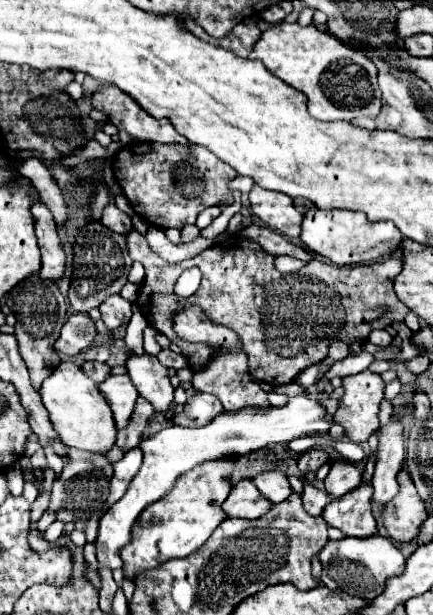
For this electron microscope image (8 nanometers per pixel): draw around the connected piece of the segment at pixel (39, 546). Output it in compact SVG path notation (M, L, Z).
M31 524L31 526L29 526L29 546L31 546L33 550L41 552L41 550L49 550L49 546L53 546L53 542L47 542L47 540L43 538L43 534L41 534L39 528L37 528L37 524Z

